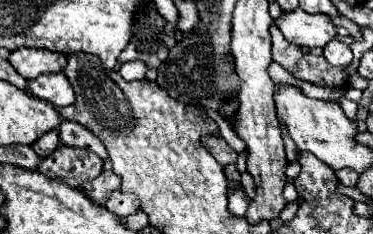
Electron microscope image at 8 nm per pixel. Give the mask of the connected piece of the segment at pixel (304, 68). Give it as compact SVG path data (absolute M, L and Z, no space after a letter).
M271 24L271 44L273 44L273 60L289 70L295 78L313 82L319 86L339 86L347 82L345 68L333 68L323 56L303 54L297 44L289 44L281 30Z

